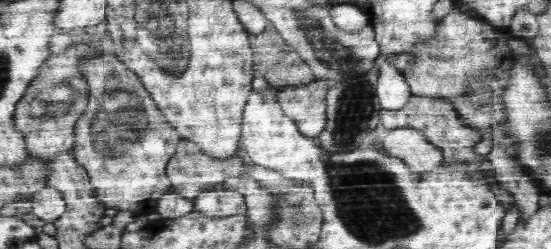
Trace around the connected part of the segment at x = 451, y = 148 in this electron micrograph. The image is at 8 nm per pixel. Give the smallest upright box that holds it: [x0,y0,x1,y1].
[380,95,492,181]

